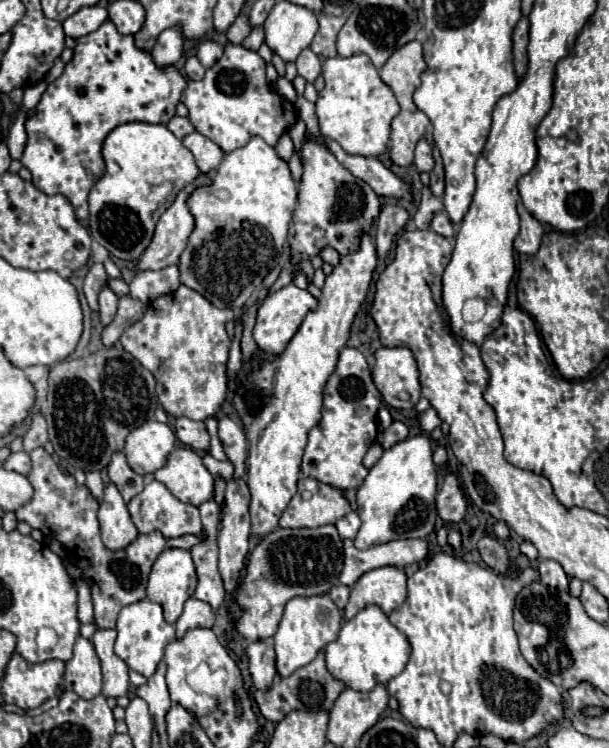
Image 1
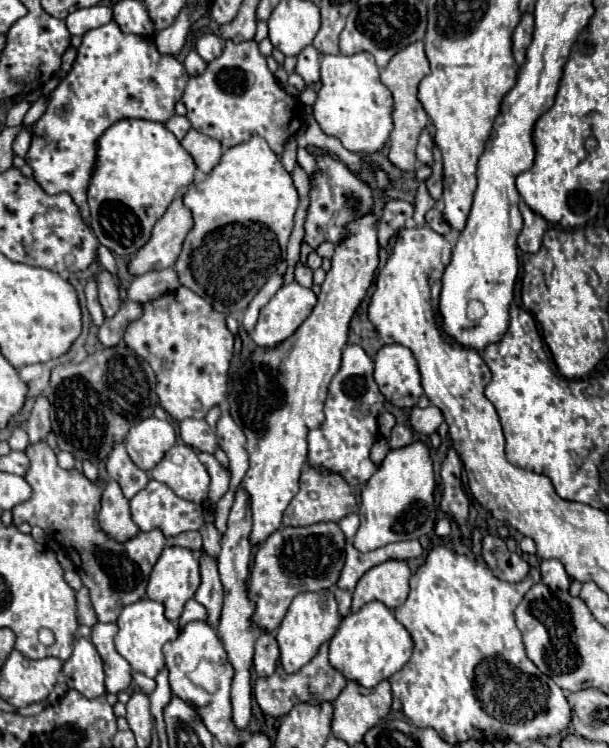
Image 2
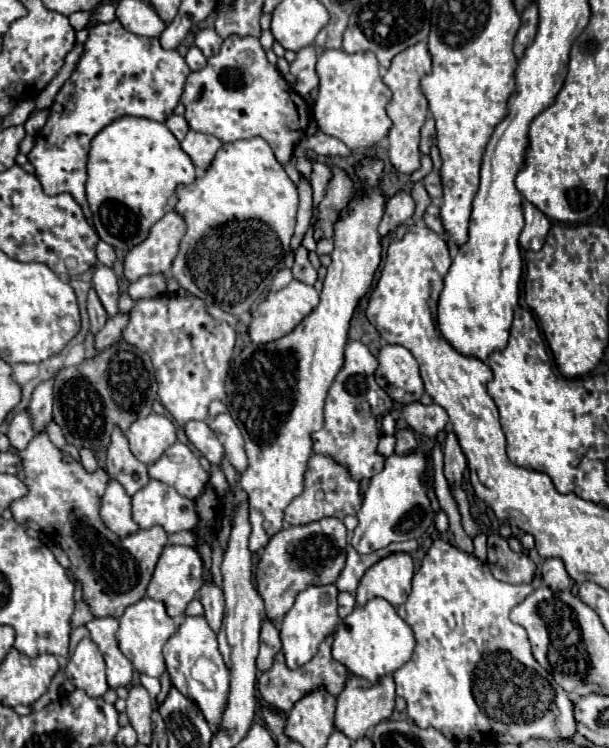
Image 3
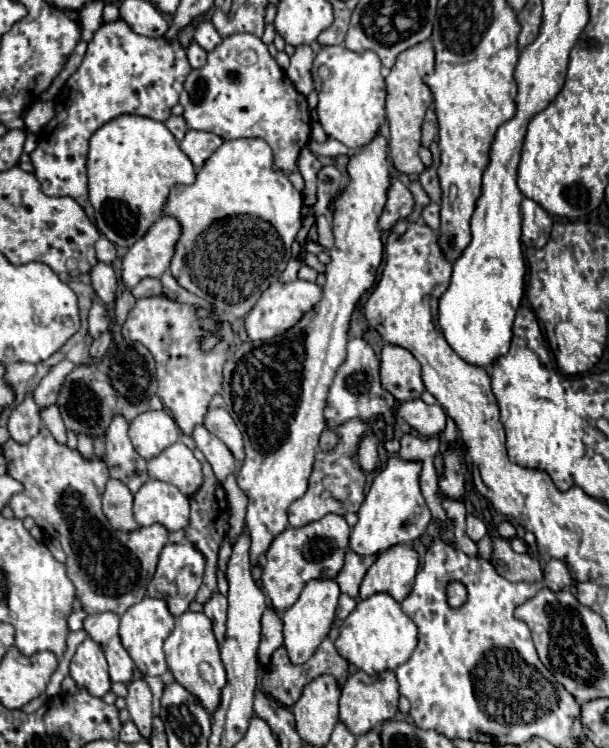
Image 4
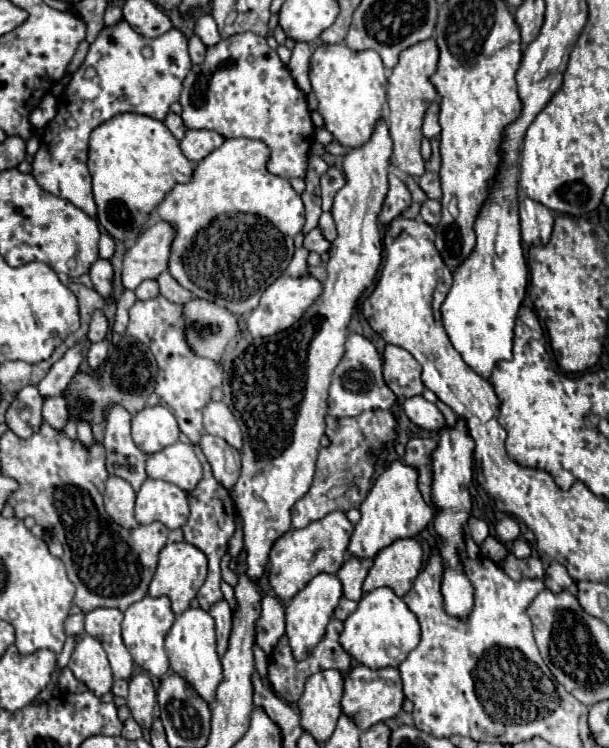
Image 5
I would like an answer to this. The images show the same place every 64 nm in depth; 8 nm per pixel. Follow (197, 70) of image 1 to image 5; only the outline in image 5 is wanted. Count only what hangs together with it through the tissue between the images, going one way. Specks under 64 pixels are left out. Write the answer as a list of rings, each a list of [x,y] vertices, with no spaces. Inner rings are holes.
[[[192,36],[192,38],[190,38],[190,42],[188,42],[188,52],[190,52],[192,64],[202,64],[202,62],[204,62],[206,46],[202,44],[202,40],[200,40],[198,36]]]

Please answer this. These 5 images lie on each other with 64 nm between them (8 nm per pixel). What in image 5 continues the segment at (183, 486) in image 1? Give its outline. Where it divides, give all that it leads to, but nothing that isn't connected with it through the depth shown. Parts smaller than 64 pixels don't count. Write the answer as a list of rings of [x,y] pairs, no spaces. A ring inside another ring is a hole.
[[[176,442],[156,454],[150,454],[146,472],[150,478],[172,482],[184,492],[190,492],[200,482],[202,464],[190,444]]]

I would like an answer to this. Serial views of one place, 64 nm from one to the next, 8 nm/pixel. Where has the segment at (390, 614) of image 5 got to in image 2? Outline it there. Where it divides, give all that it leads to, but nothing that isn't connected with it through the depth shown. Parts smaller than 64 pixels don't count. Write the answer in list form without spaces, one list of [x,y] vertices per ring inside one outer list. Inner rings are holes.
[[[368,602],[356,614],[348,614],[336,636],[330,640],[328,660],[332,668],[344,672],[346,680],[352,680],[364,688],[374,688],[380,680],[388,680],[396,674],[412,656],[412,638],[408,630],[394,618],[382,602]]]

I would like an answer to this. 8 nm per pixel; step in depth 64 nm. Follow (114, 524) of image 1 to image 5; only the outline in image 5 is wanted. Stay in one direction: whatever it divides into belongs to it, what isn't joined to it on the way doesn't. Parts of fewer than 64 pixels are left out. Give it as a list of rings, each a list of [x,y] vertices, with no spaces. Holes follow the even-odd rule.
[[[110,476],[106,480],[106,490],[104,490],[104,506],[112,522],[120,524],[122,528],[136,528],[138,522],[134,518],[134,498],[136,492],[132,486],[116,476]]]

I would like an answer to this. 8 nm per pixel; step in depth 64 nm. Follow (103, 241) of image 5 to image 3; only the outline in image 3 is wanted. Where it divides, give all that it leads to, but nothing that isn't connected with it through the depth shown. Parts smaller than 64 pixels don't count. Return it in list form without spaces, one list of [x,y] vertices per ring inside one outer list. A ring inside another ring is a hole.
[[[98,242],[98,246],[96,246],[96,256],[98,256],[98,260],[100,260],[104,266],[108,266],[108,268],[112,268],[112,264],[114,264],[114,260],[116,260],[114,248],[112,248],[110,244],[106,244],[106,242]]]

